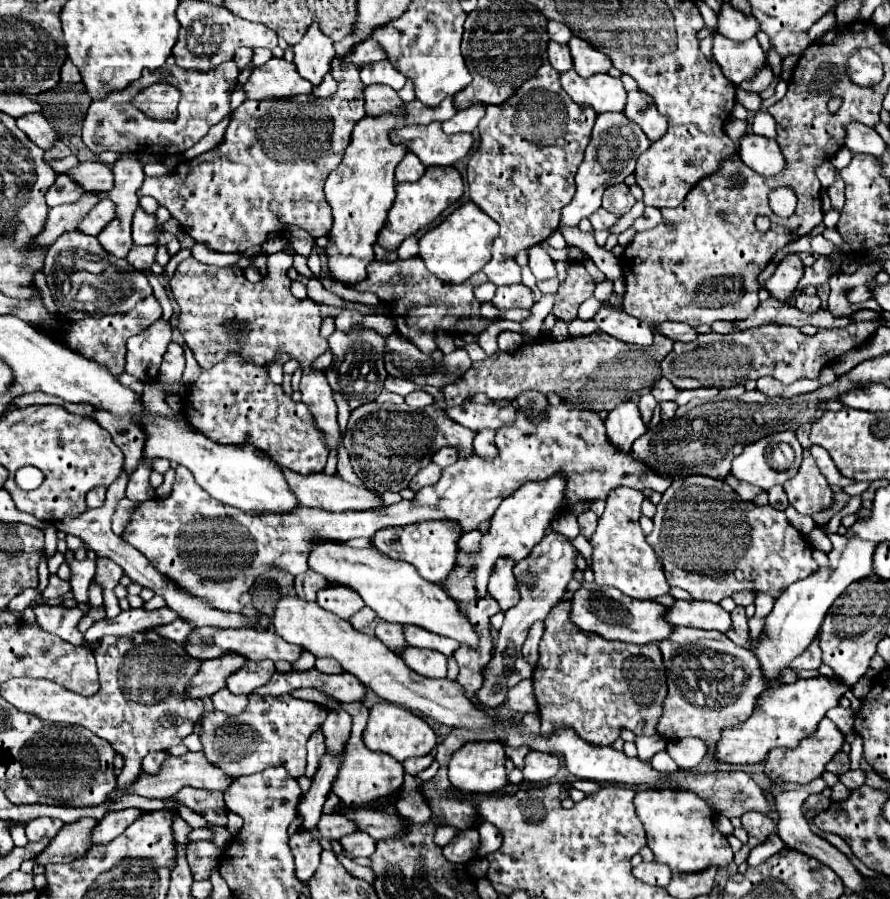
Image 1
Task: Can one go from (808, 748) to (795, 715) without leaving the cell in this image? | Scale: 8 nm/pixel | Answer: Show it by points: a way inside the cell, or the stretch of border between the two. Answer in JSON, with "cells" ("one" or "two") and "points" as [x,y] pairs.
{"cells":"two","points":[[764,762],[771,749],[776,749],[777,747],[795,748],[803,739],[814,735],[820,722],[826,717]]}

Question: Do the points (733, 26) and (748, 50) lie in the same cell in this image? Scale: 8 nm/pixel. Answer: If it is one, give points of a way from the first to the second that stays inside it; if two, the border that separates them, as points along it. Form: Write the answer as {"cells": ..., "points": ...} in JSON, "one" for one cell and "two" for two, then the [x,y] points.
{"cells":"two","points":[[716,32],[722,33],[725,37],[729,37],[729,39],[735,41],[748,41],[749,39],[756,37]]}

